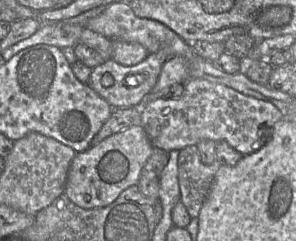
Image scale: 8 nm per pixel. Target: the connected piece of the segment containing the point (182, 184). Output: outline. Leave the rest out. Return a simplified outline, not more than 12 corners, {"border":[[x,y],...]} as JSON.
{"border":[[197,147],[179,151],[181,201],[198,218],[221,164],[204,164]]}

